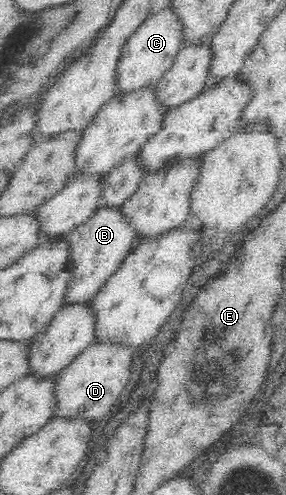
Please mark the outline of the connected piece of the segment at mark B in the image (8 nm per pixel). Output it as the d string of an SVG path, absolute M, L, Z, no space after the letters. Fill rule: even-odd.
M98 208L93 216L77 226L66 237L68 251L68 287L63 296L63 306L86 304L94 298L112 274L120 267L122 260L136 245L136 235L119 208Z

